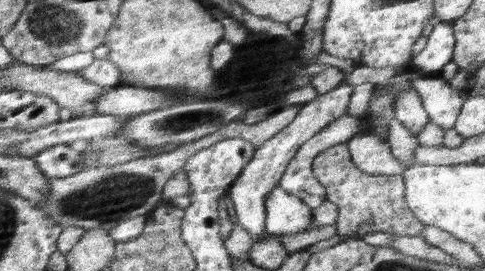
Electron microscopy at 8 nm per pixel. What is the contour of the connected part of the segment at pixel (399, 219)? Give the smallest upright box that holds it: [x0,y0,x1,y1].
[312,142,425,238]

